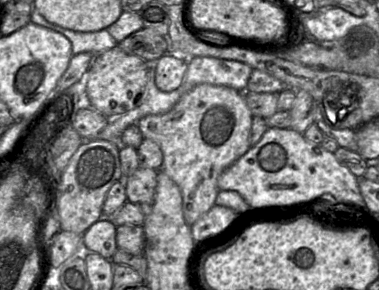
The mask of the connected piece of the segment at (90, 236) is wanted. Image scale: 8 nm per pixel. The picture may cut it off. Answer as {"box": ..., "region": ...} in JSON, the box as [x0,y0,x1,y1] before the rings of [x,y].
{"box":[82,215,117,259],"region":[[[102,215],[101,219],[92,224],[82,234],[83,250],[100,254],[106,259],[111,259],[116,250],[117,225],[110,216]]]}

